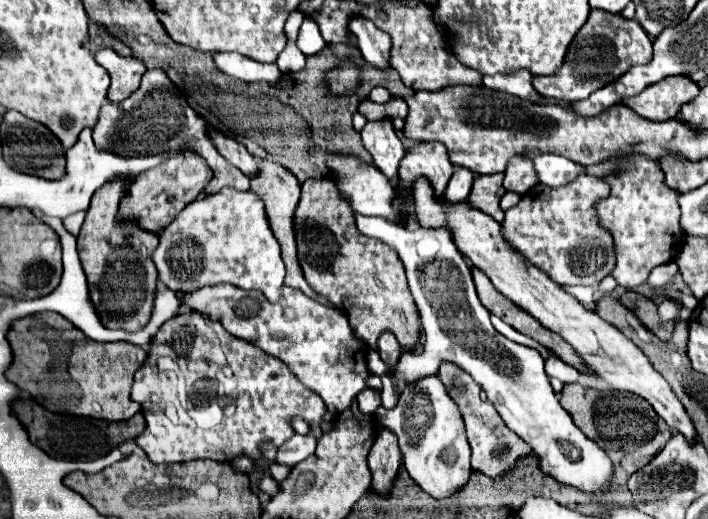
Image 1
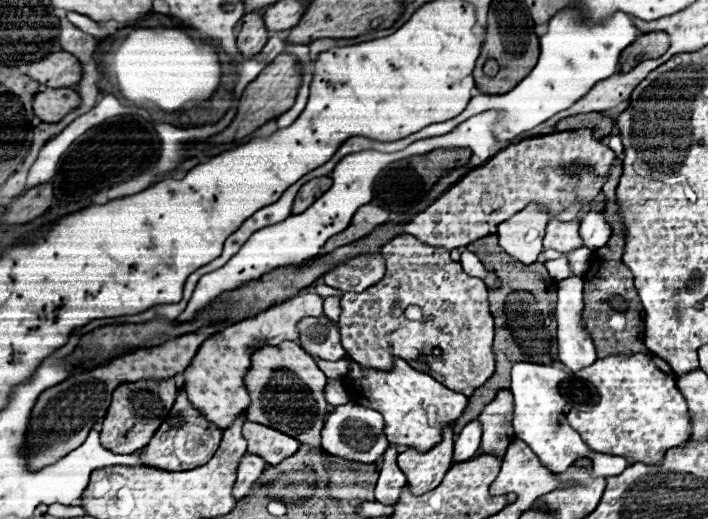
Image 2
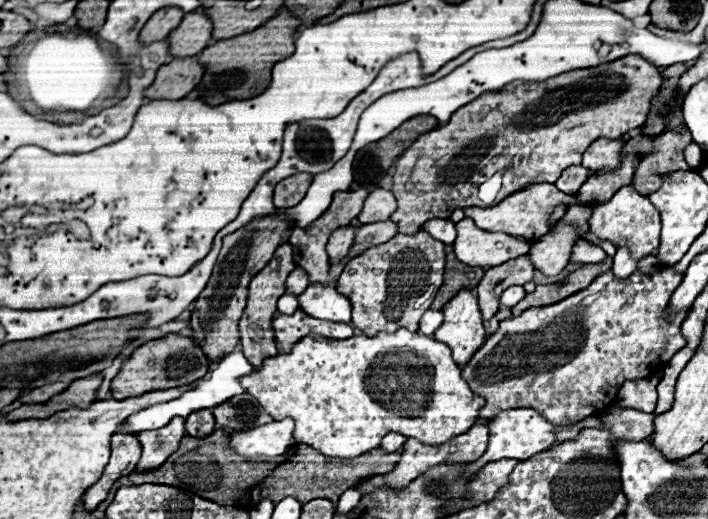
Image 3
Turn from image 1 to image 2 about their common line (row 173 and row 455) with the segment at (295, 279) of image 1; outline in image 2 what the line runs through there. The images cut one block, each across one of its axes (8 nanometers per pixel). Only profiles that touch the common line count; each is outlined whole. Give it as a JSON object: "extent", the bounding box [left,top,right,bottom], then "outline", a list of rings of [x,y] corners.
{"extent":[242,422,300,464],"outline":[[[246,422],[242,434],[248,440],[248,452],[264,458],[268,464],[282,462],[284,458],[292,456],[300,446],[296,438],[290,438],[288,434],[256,422]]]}

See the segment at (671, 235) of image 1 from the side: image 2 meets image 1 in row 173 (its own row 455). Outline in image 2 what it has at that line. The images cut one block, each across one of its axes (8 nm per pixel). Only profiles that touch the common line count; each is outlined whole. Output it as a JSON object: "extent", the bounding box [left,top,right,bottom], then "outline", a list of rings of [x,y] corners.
{"extent":[568,354,690,464],"outline":[[[634,354],[634,356],[610,356],[610,358],[598,358],[592,366],[575,373],[575,377],[592,382],[592,386],[598,392],[598,404],[588,412],[570,410],[568,422],[570,426],[582,436],[582,440],[596,452],[622,456],[630,464],[644,462],[644,464],[656,464],[664,456],[668,448],[680,446],[690,436],[690,416],[688,406],[680,390],[676,388],[676,374],[672,368],[654,354]]]}

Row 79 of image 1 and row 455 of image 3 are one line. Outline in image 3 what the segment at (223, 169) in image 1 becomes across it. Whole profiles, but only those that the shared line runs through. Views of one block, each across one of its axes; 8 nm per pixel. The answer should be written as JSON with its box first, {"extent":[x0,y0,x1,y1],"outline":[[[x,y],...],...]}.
{"extent":[138,416,186,470],"outline":[[[174,416],[166,426],[158,430],[146,430],[138,434],[138,440],[142,444],[142,458],[138,462],[138,470],[150,470],[154,466],[160,466],[180,444],[182,436],[186,436],[184,430],[184,418]]]}

